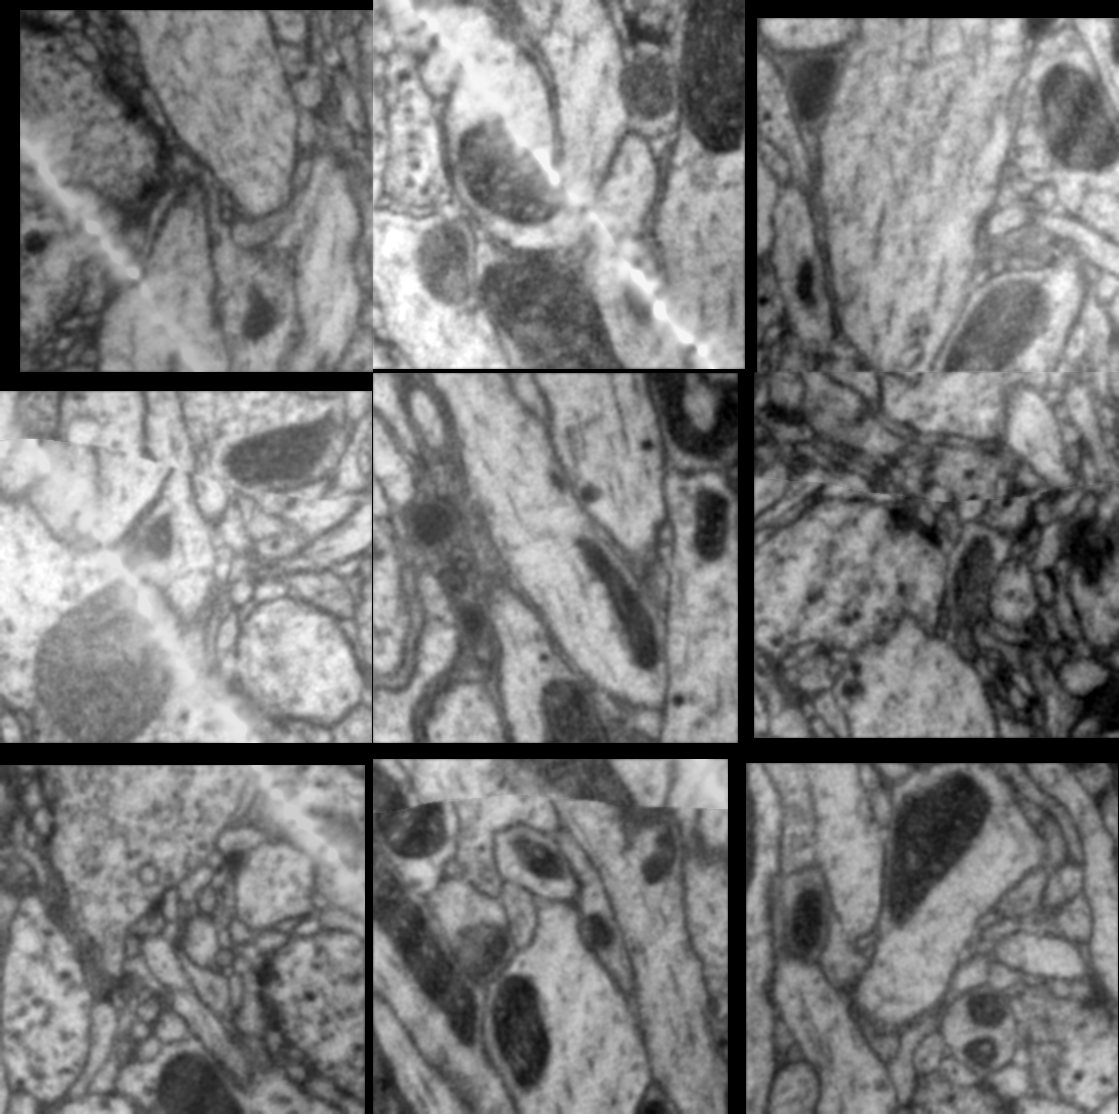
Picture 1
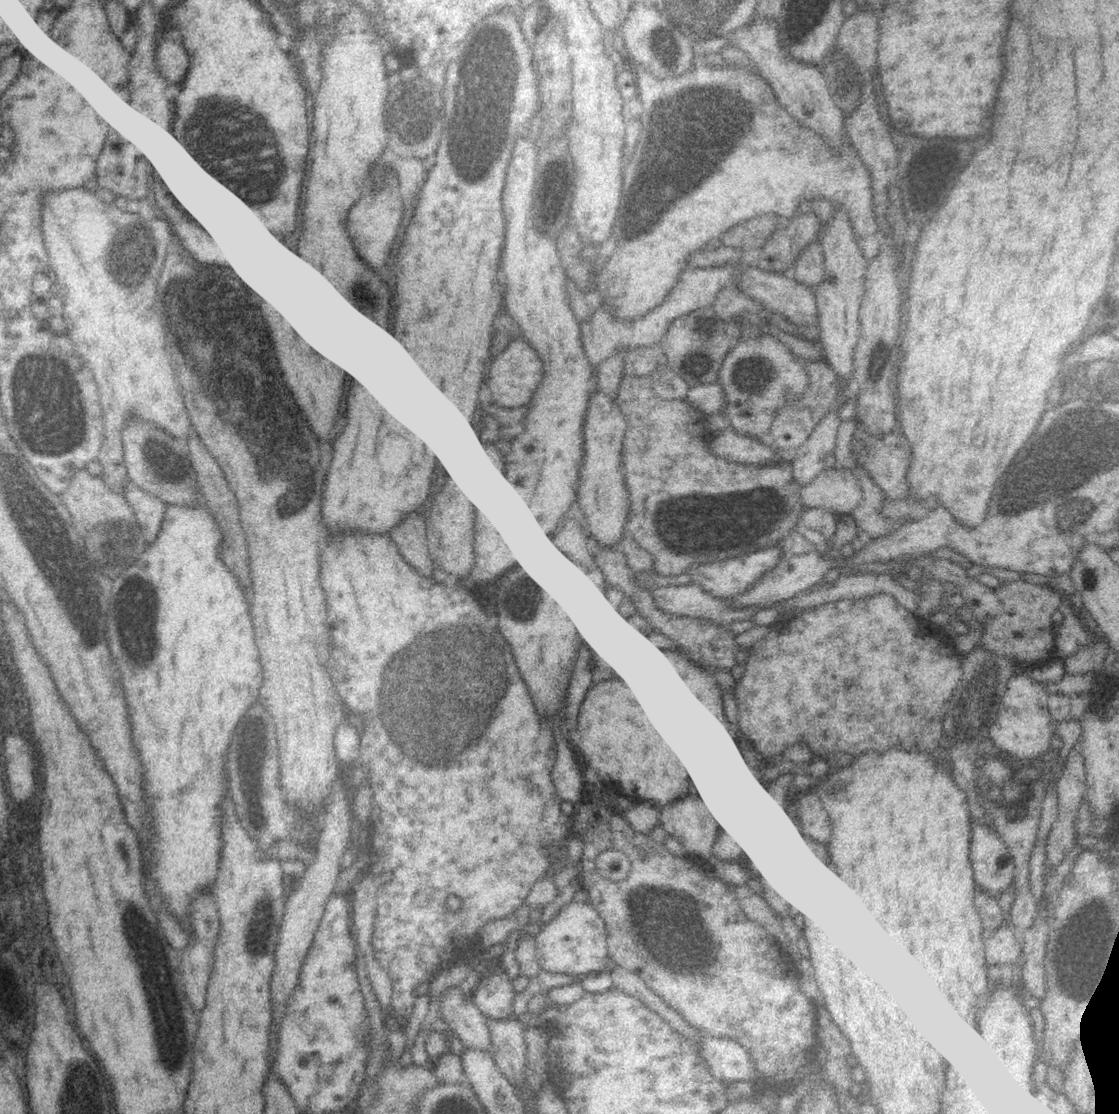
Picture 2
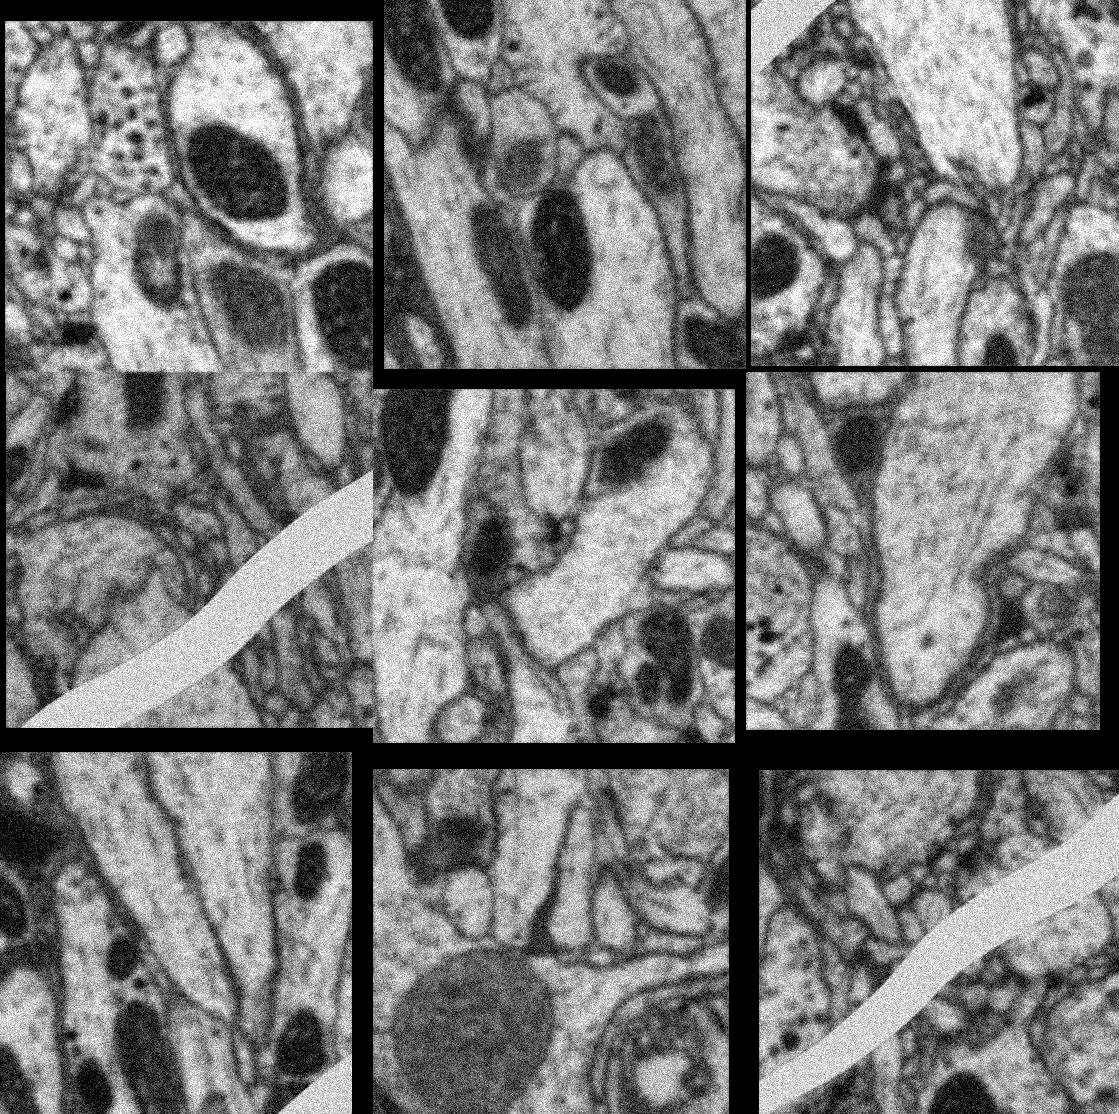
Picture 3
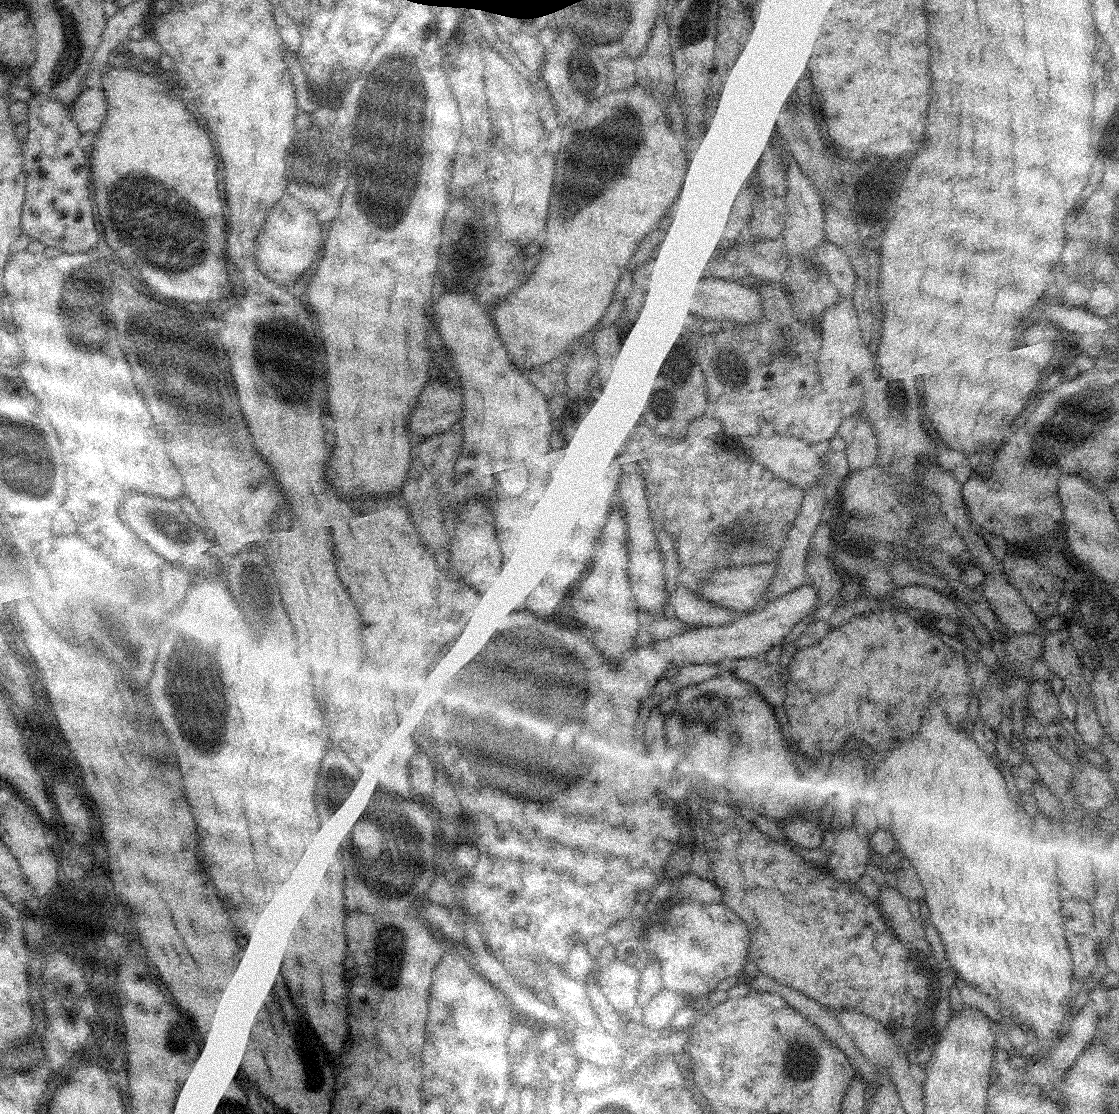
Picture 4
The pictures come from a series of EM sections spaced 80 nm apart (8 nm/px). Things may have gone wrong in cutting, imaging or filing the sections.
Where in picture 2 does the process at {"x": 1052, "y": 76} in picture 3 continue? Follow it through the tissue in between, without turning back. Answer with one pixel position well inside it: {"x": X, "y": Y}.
{"x": 994, "y": 871}

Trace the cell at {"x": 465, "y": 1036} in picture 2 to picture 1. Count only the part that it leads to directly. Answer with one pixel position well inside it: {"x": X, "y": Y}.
{"x": 160, "y": 955}

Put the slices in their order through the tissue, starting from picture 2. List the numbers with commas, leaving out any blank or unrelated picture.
2, 1, 4, 3

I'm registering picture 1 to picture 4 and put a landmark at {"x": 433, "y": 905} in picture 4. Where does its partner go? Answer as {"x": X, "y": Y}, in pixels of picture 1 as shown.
{"x": 10, "y": 863}

